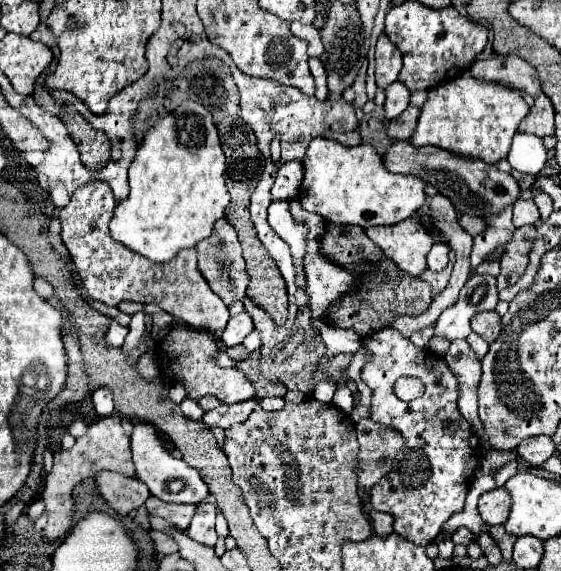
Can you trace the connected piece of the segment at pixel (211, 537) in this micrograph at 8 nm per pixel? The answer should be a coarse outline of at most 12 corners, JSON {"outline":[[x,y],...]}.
{"outline":[[198,503],[188,535],[208,547],[216,545],[214,503]]}

